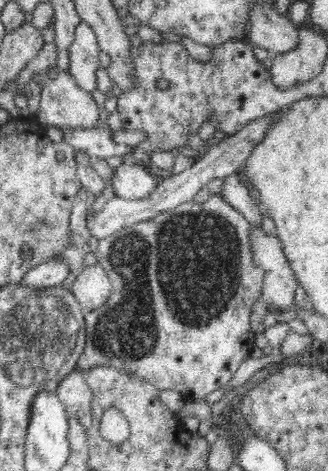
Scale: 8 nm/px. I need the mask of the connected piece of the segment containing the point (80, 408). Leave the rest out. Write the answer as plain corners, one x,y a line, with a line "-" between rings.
75,369
67,377
63,377
63,381
59,381
56,394
69,416
79,418
92,409
93,394
81,370

